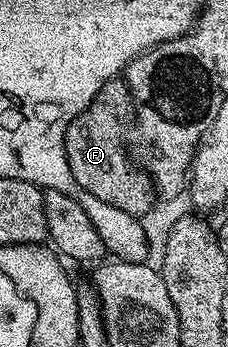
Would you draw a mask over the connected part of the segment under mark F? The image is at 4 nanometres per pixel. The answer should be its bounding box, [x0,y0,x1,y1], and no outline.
[65,79,157,219]

